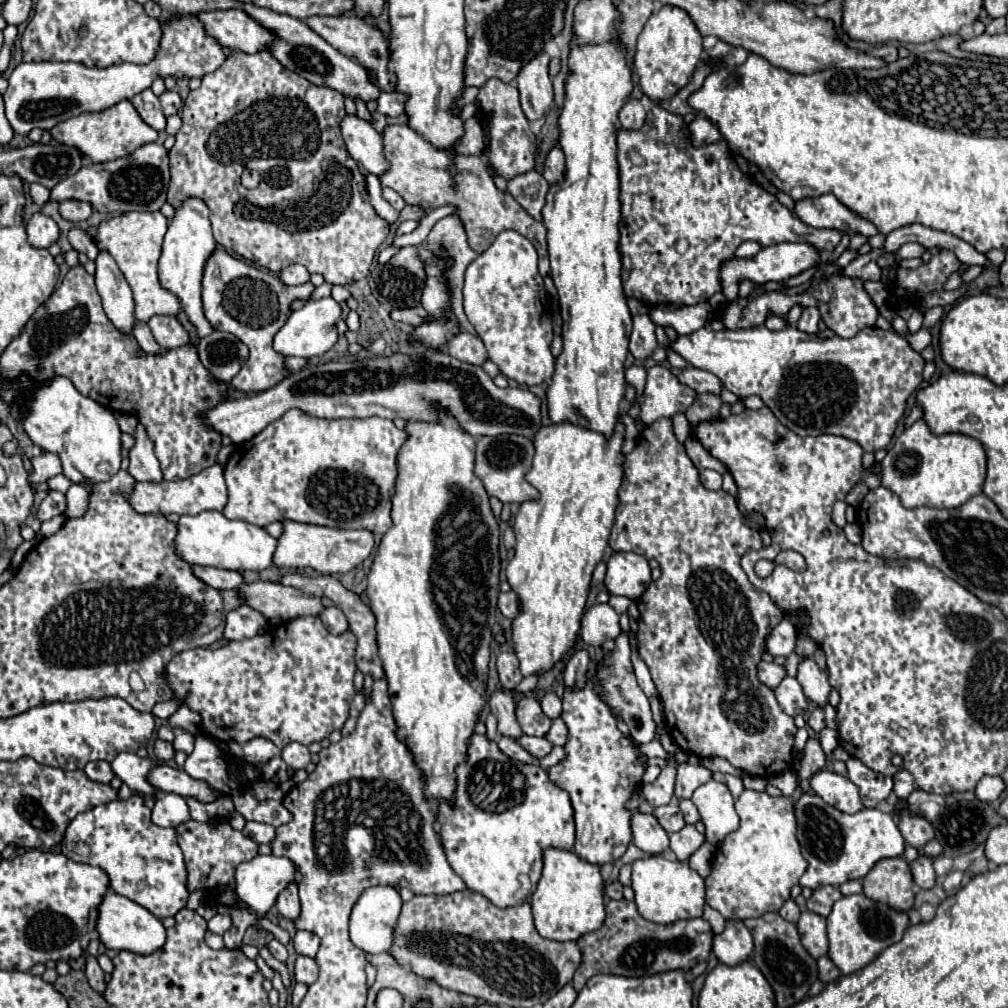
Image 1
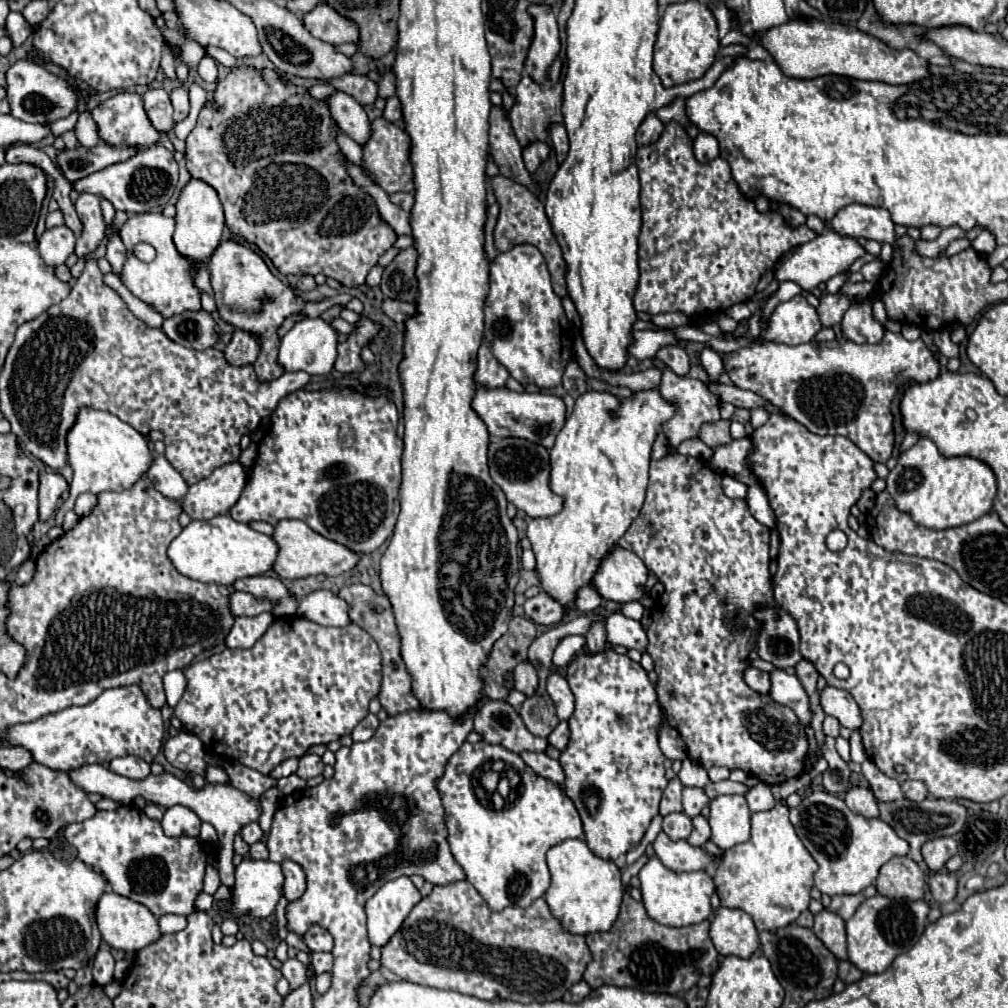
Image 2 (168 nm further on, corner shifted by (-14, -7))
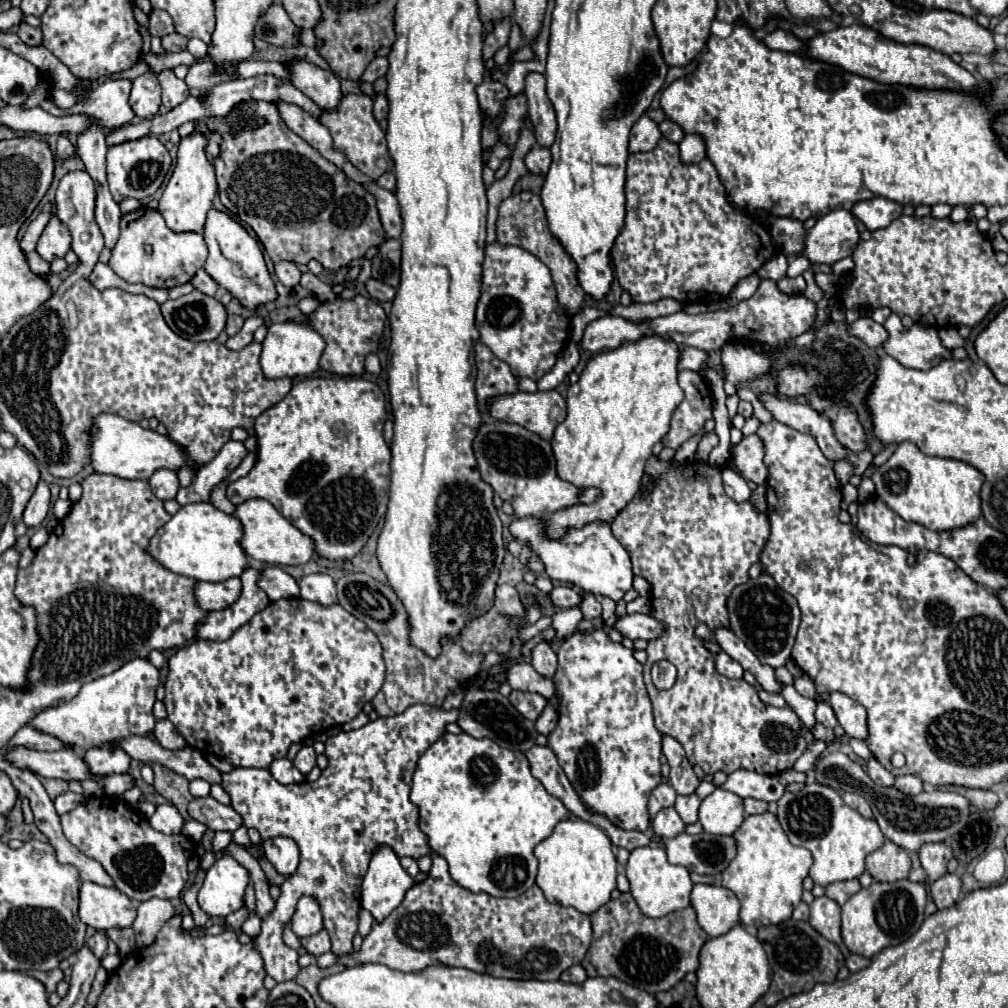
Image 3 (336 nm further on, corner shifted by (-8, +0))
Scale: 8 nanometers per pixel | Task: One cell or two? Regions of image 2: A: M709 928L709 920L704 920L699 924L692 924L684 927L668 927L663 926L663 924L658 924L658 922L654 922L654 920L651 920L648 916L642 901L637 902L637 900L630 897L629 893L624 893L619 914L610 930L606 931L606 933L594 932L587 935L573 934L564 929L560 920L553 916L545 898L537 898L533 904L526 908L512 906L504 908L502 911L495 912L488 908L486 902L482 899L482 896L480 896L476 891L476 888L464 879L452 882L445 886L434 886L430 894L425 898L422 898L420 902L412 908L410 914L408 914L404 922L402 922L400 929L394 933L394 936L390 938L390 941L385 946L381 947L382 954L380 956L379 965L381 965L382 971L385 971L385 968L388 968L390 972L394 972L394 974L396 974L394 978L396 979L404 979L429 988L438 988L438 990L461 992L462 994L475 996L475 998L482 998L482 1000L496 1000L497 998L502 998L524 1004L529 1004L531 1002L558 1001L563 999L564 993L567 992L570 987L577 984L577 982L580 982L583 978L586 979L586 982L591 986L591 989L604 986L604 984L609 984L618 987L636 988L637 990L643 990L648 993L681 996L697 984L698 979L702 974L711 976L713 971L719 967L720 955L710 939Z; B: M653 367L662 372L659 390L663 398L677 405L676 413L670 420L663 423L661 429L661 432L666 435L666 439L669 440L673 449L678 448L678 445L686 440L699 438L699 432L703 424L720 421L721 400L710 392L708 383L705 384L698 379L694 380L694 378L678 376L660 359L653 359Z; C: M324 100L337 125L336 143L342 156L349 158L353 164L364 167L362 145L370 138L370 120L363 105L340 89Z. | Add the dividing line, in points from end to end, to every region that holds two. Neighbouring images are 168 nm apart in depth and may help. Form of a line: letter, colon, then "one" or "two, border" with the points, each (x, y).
A: two, border (585, 935), (585, 944), (589, 949), (591, 959), (585, 967), (584, 977)
B: one
C: two, border (337, 127), (339, 126), (361, 147)

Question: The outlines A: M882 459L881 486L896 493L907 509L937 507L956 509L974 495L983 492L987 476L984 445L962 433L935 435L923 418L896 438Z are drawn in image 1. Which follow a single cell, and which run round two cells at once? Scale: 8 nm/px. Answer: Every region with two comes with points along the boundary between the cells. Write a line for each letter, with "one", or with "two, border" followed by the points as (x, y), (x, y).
A: one

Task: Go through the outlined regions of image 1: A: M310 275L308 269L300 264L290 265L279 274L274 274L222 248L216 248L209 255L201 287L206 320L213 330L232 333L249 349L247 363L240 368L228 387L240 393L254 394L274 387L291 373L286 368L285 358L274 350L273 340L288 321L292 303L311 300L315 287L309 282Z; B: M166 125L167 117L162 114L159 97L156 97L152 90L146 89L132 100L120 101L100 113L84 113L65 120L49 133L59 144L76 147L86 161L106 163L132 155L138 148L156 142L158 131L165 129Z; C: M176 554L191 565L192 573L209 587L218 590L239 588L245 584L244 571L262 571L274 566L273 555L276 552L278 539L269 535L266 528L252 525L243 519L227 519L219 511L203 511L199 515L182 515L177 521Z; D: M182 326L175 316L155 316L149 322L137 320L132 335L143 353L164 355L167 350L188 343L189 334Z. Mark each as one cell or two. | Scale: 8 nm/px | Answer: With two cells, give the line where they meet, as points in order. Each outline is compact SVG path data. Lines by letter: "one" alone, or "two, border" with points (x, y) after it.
A: two, border (279, 274), (278, 276), (289, 285), (308, 282)
B: two, border (131, 100), (131, 105), (139, 116), (157, 132)
C: two, border (191, 566), (193, 564), (209, 565), (216, 568), (235, 570), (240, 573)
D: two, border (147, 322), (154, 340), (166, 350)

